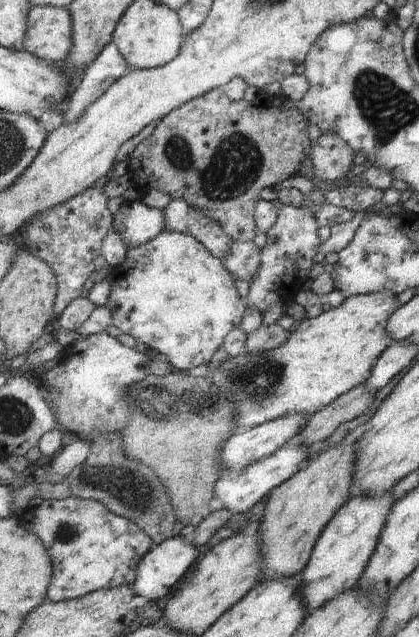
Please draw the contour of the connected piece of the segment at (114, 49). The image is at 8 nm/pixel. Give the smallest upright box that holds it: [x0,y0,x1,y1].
[64,43,128,124]

